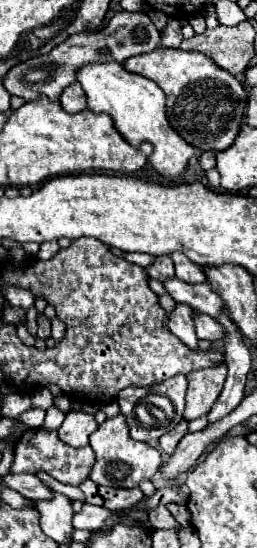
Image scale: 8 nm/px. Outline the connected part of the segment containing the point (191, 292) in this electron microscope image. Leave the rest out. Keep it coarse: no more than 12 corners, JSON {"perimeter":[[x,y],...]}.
{"perimeter":[[162,282],[164,290],[182,304],[216,318],[222,298],[204,284]]}

